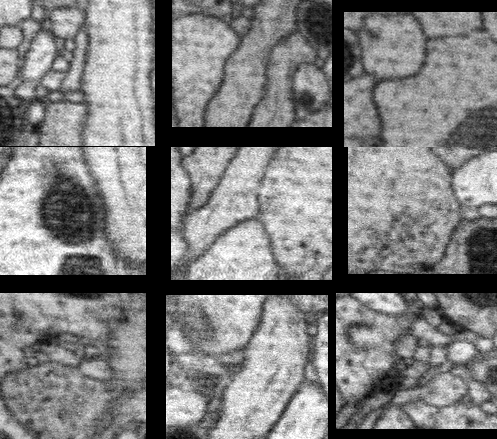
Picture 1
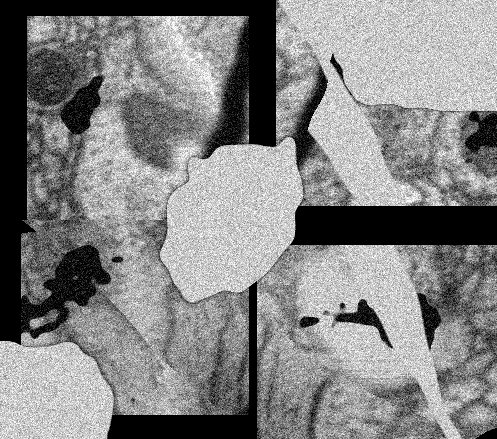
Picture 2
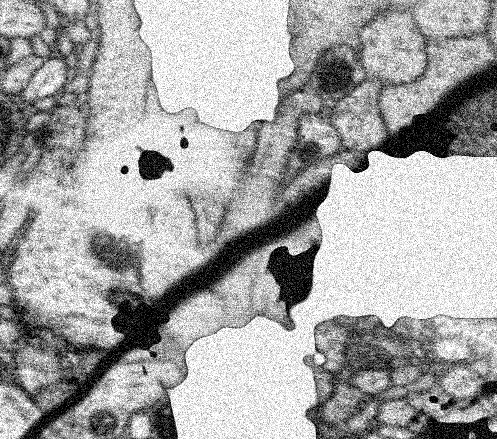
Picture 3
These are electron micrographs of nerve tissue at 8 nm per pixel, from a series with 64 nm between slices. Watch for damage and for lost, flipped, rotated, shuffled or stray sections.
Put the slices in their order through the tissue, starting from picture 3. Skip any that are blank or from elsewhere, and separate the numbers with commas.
3, 1, 2

